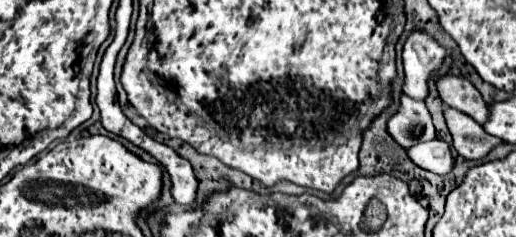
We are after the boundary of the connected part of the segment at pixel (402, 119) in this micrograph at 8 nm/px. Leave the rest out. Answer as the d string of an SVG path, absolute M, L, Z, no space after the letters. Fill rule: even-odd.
M405 94L399 98L397 112L387 120L387 132L403 148L433 140L437 136L425 104Z

